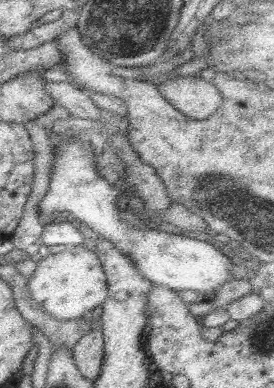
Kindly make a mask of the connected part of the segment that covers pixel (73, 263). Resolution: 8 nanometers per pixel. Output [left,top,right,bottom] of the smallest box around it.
[29,244,108,321]

